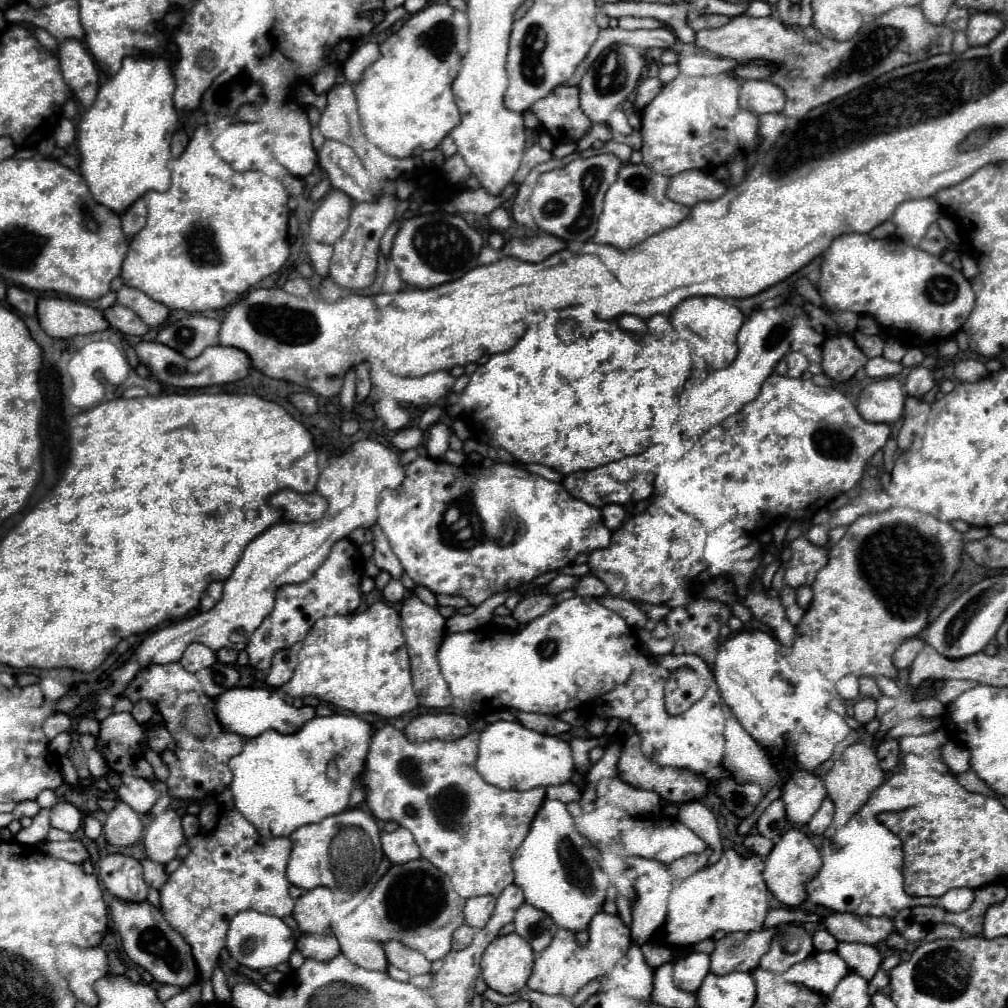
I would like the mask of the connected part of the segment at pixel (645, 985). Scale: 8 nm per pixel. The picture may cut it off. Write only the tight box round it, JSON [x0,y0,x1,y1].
[606,944,652,1000]

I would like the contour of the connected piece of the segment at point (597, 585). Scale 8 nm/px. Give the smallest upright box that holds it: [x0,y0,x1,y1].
[574,574,608,598]

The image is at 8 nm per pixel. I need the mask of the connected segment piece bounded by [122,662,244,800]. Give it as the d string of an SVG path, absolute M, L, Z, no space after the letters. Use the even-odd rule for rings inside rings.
M178 662L164 666L152 664L128 684L122 696L130 698L132 702L154 702L156 710L162 714L166 728L174 736L176 750L162 752L162 760L170 768L170 778L166 780L168 792L174 798L196 800L206 796L208 792L220 792L230 784L232 772L228 768L228 760L240 754L244 746L242 736L222 732L214 714L212 698L202 692L202 686L192 672L186 672Z

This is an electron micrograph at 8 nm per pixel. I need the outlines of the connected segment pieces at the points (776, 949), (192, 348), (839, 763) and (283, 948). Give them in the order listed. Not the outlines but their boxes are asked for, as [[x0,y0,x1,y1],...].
[[760,926,812,974],[156,314,220,358],[824,742,886,828],[226,910,296,970]]

